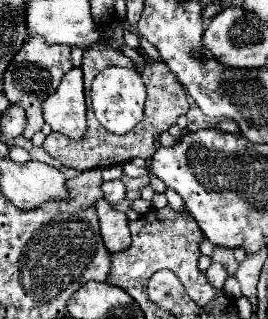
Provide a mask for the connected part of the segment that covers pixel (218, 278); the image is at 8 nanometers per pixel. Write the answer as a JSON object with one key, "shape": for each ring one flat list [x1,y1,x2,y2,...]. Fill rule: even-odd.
{"shape":[[213,264,205,274,207,274,207,278,213,280,213,284,217,284,217,286,223,286,225,280,227,280,227,276,229,276,227,270,225,270,221,264]]}

